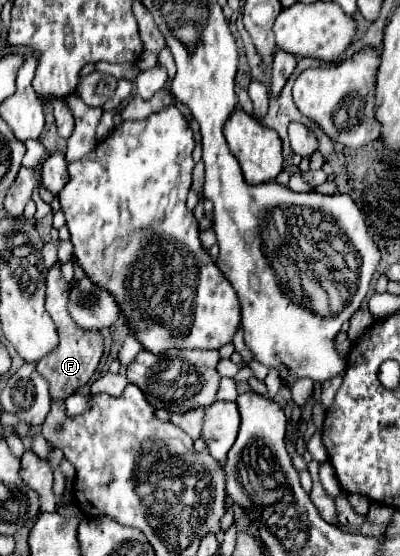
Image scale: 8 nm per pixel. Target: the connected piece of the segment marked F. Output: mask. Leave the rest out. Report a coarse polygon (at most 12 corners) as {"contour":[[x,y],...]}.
{"contour":[[61,264],[47,272],[59,346],[37,364],[51,398],[65,400],[93,376],[103,336],[67,312]]}

